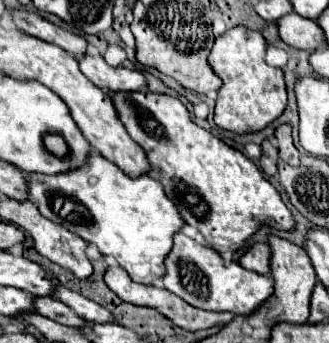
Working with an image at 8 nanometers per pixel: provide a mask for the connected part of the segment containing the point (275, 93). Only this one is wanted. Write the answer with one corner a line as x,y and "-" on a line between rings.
233,28
225,36
215,40
207,62
213,72
223,80
213,118
219,128
235,134
251,134
263,130
283,114
287,104
283,72
265,64
265,50
265,38
259,32
247,28

